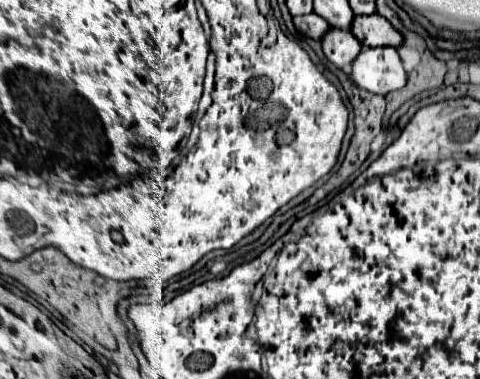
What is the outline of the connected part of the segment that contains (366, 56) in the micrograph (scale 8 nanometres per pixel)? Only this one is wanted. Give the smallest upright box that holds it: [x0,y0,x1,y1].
[351,47,407,95]

